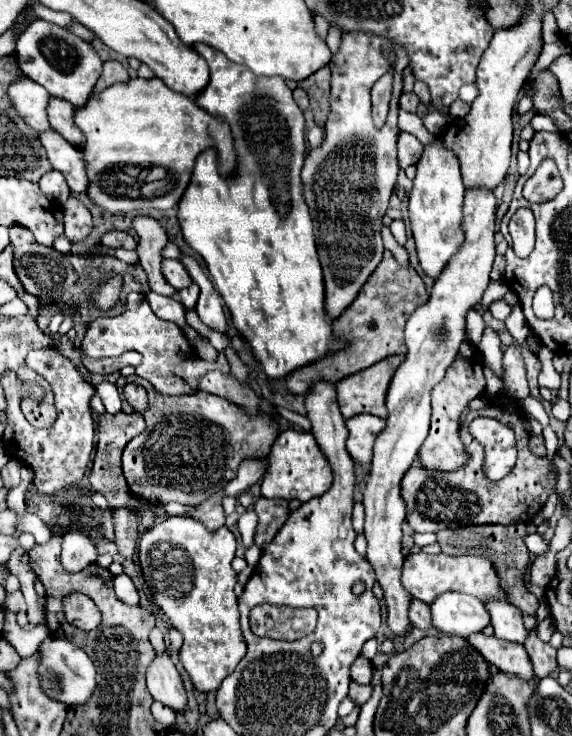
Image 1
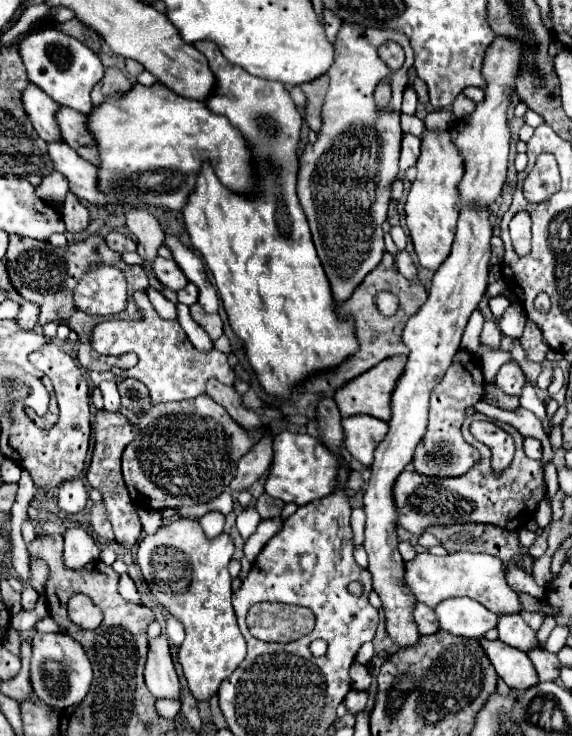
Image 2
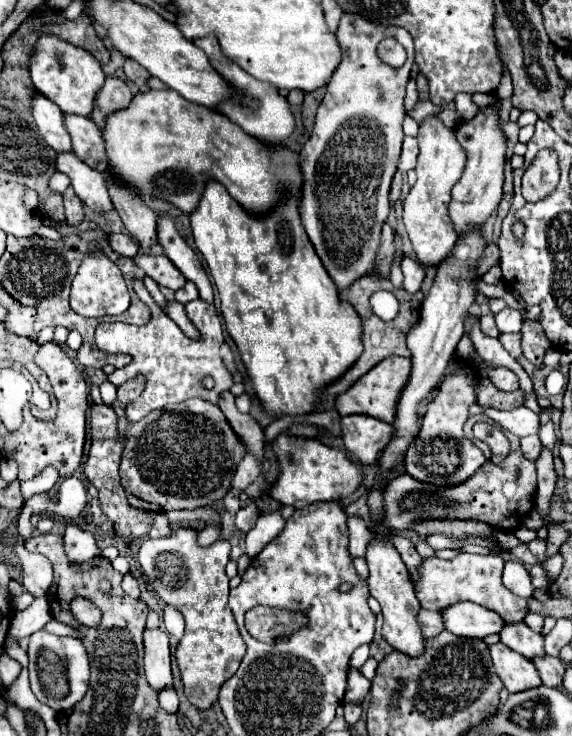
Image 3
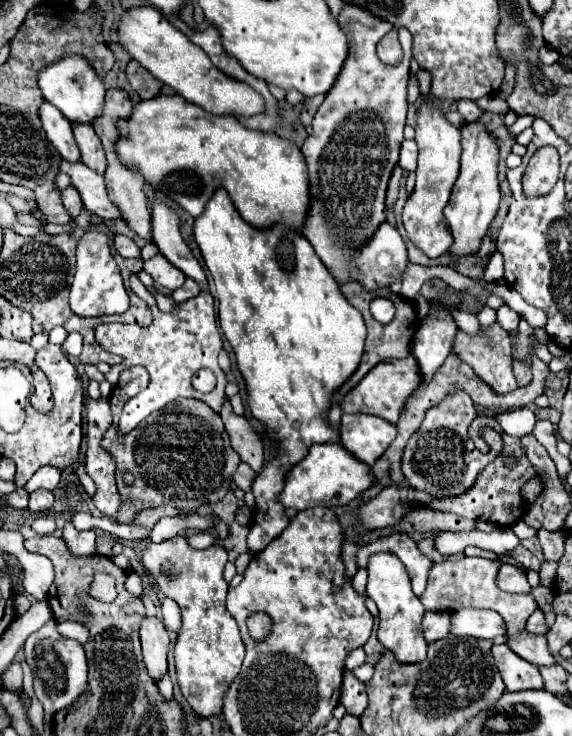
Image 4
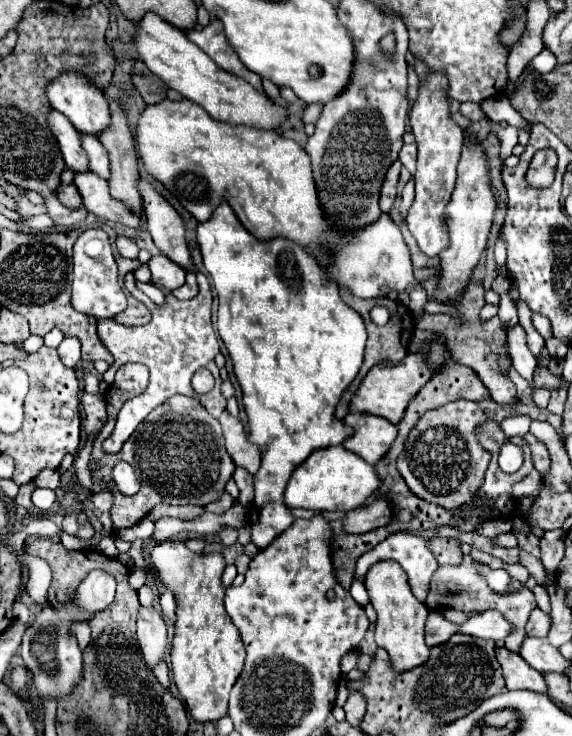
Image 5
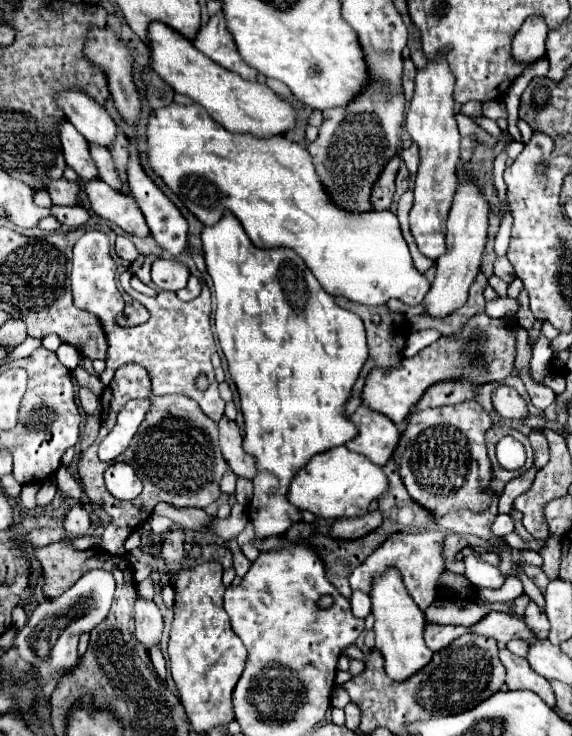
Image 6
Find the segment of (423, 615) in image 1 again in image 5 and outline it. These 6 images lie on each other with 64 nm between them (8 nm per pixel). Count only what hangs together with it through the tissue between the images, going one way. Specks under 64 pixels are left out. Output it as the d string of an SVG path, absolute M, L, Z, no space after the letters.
M430 612L428 620L426 620L426 644L430 648L432 646L438 646L438 644L444 644L456 632L460 632L460 626L458 624L446 622L438 612Z

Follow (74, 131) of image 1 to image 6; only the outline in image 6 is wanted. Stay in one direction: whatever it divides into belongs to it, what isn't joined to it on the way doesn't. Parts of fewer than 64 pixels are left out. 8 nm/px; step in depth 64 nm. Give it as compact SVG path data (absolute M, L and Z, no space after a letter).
M94 144L90 146L90 152L92 152L92 158L94 158L96 166L98 166L100 180L104 180L106 184L110 184L110 188L114 188L118 192L124 192L124 182L118 176L118 170L114 166L112 154L108 150L104 150L104 148L94 148Z

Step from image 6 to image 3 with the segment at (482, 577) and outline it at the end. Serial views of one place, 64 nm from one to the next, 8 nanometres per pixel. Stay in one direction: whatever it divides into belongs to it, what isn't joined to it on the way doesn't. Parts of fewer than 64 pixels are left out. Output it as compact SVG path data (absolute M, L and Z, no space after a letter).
M506 562L504 564L504 574L502 574L502 584L514 592L516 596L530 598L534 592L534 586L530 584L528 570L520 562Z

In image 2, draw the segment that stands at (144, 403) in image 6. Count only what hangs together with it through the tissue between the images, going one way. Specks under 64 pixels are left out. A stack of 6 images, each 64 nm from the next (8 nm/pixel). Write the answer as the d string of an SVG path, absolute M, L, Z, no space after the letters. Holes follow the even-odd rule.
M136 291L134 300L138 308L144 312L144 320L110 320L106 324L98 324L90 336L92 348L100 354L118 356L124 352L134 352L138 356L138 364L117 376L116 383L128 377L142 380L150 390L152 404L188 400L206 394L206 382L210 378L216 378L222 384L234 384L234 372L226 360L226 354L218 352L216 348L212 348L210 352L196 350L176 320L164 320L158 316L158 312L148 300L146 291ZM198 302L190 306L192 318L200 325L210 336L212 342L216 342L222 336L222 320L218 314L208 314L202 310Z

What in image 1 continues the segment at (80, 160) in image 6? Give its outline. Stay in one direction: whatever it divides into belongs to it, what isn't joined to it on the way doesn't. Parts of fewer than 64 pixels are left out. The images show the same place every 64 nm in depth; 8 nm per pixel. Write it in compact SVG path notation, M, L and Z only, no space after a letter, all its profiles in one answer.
M20 78L14 84L10 84L8 96L28 126L32 126L36 132L52 130L46 114L50 98L40 84L28 78Z

